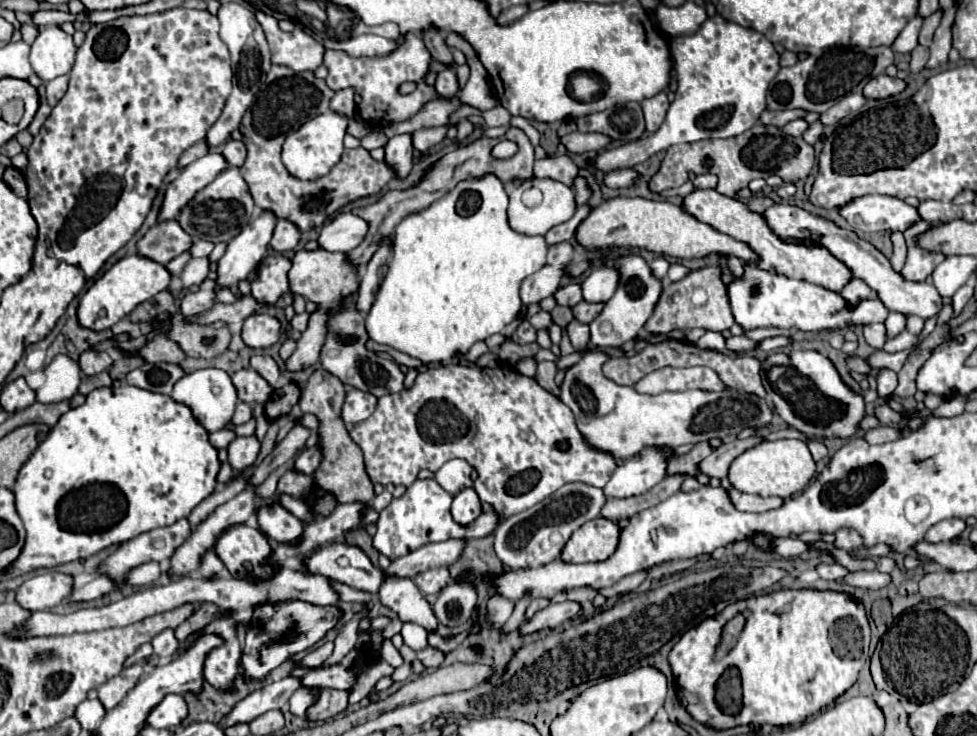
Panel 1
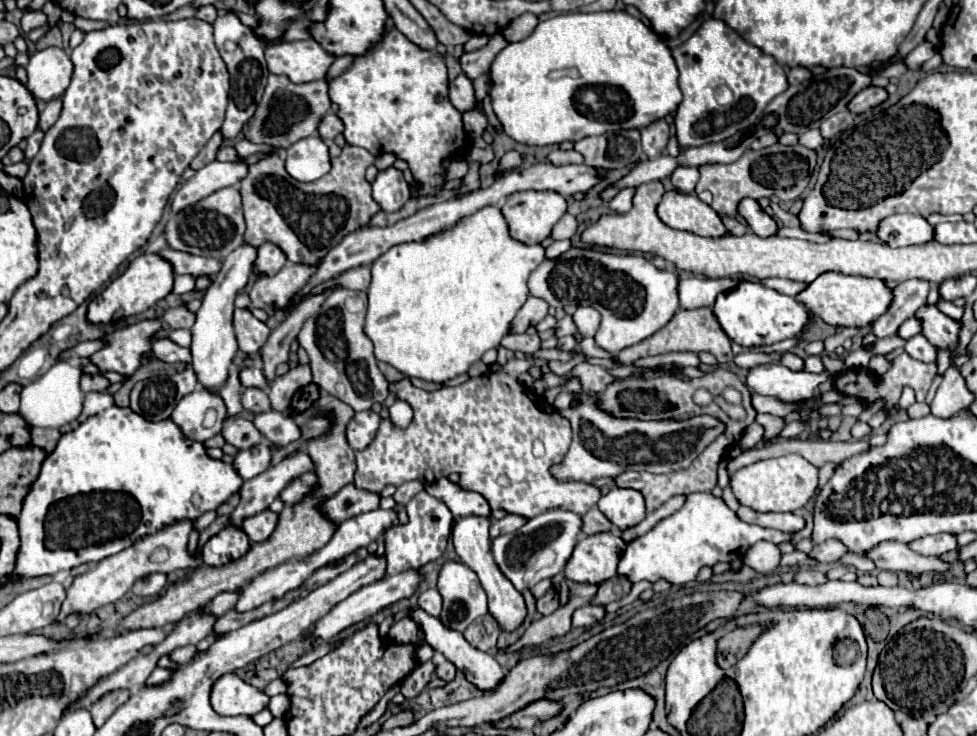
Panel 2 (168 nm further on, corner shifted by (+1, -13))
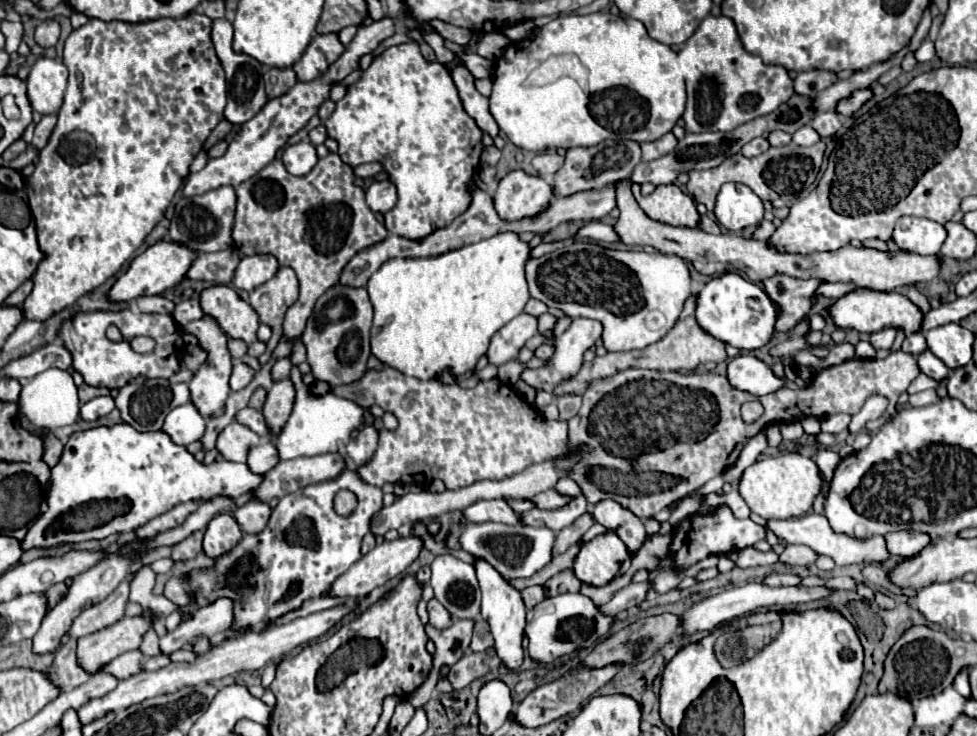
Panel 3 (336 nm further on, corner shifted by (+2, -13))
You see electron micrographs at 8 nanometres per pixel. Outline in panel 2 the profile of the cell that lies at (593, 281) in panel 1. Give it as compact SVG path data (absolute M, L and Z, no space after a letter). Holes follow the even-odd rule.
M578 307L576 313L572 315L578 331L582 337L594 337L600 325L600 313L592 307Z

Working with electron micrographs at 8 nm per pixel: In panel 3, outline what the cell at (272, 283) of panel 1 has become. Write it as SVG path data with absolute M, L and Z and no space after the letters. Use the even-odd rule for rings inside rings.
M279 267L277 275L267 283L255 287L249 293L249 305L257 311L261 323L271 325L273 335L267 343L267 351L259 357L259 363L267 363L271 351L275 349L281 337L281 323L285 311L297 301L299 297L299 281L291 267Z

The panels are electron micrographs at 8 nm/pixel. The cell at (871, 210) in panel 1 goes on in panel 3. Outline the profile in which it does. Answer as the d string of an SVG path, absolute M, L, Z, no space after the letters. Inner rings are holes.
M901 217L893 231L893 241L901 249L919 255L937 255L945 237L943 225L917 217Z

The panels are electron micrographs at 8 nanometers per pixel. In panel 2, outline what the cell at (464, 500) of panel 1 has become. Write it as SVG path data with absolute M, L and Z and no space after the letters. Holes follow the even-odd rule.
M464 517L464 519L456 519L454 531L452 531L452 541L454 541L454 549L458 553L458 557L478 575L482 589L488 595L488 609L490 615L498 621L502 631L514 631L522 625L522 621L526 619L526 601L522 597L522 593L504 577L504 573L498 569L492 553L490 553L490 535L488 535L488 527L490 521L488 519L480 519L480 517Z

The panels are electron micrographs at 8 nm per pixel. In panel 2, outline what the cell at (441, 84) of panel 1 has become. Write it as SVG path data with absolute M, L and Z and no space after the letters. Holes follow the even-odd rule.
M460 73L452 83L450 83L450 101L452 105L460 111L460 113L466 113L466 111L472 111L476 109L476 95L474 95L474 85L472 81Z

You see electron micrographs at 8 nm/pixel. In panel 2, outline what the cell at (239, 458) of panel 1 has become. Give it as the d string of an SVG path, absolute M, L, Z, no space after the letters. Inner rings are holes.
M260 443L246 451L238 451L238 455L234 459L234 467L244 479L252 479L252 477L260 475L262 471L266 471L270 467L270 461L272 461L270 445Z

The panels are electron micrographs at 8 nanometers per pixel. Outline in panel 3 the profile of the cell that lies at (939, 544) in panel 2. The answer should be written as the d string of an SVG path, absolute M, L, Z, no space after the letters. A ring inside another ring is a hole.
M895 531L895 533L887 533L887 549L891 555L899 555L899 557L915 557L919 555L919 551L923 551L923 547L931 545L931 537L923 535L923 533L915 533L915 531Z

